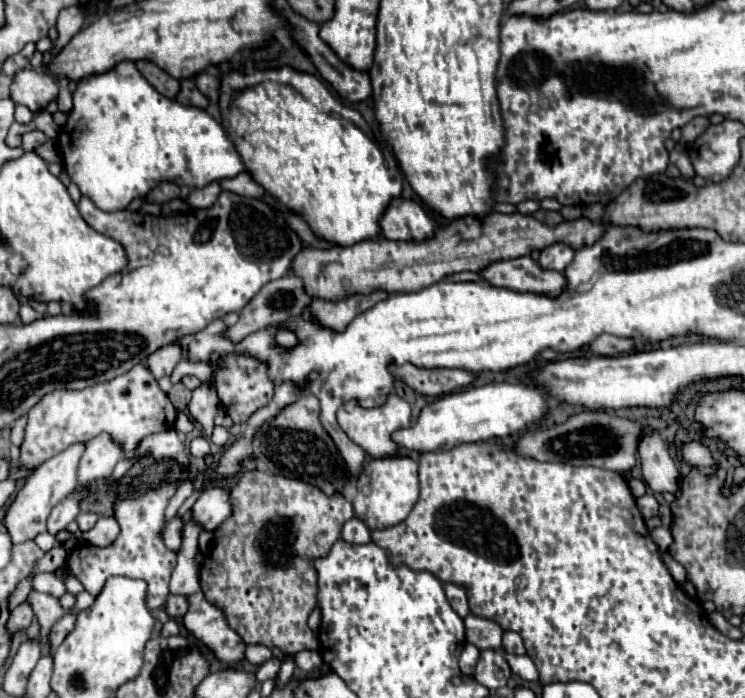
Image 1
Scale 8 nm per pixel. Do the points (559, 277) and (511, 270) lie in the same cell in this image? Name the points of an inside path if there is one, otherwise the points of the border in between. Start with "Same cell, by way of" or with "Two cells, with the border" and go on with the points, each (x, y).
Same cell, by way of (558, 278), (523, 287)

